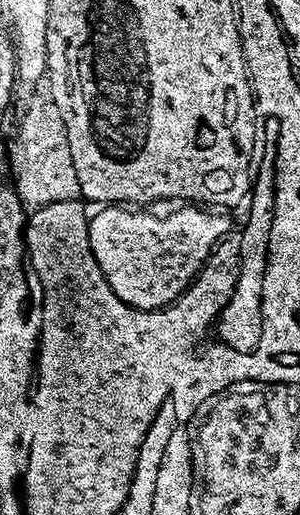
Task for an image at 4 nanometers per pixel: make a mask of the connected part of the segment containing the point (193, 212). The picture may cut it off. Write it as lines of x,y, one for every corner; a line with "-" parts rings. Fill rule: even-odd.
121,205
101,207
89,217
91,252
107,284
132,308
159,311
191,287
213,248
230,230
225,213
185,205
166,216

